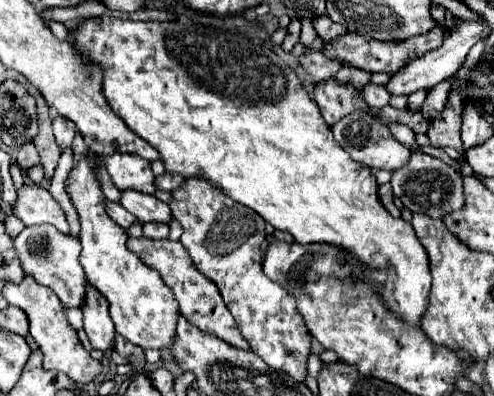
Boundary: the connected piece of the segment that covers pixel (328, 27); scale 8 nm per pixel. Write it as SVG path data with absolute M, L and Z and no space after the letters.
M329 16L315 18L313 24L315 24L315 30L317 30L317 36L323 38L325 42L333 42L333 40L337 40L337 38L341 38L341 36L347 34L347 28L341 28L333 20L329 20Z

